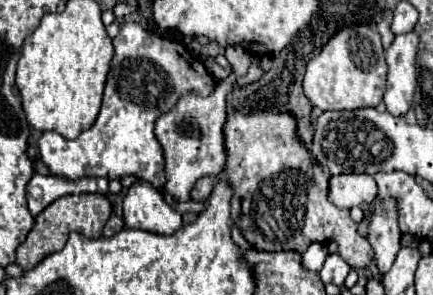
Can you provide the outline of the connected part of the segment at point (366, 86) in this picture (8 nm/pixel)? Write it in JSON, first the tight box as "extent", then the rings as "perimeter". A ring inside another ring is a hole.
{"extent":[303,26,387,110],"perimeter":[[[353,26],[343,28],[329,40],[329,44],[307,64],[303,90],[305,96],[311,100],[313,106],[319,110],[357,110],[357,108],[375,108],[383,100],[383,82],[387,76],[387,64],[385,64],[385,52],[381,48],[381,36],[371,30],[369,26]]]}

